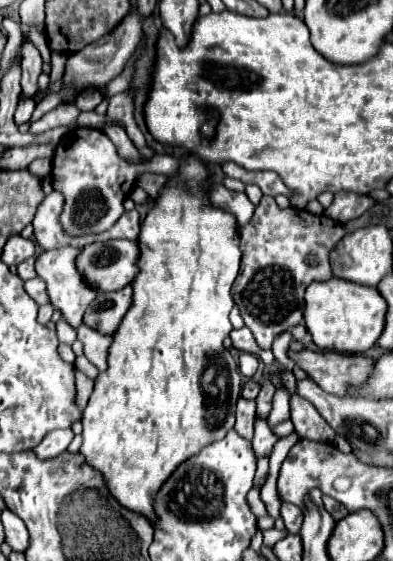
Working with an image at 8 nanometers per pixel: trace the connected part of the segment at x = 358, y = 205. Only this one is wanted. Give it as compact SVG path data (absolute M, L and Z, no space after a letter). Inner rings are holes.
M336 193L332 205L324 211L330 219L336 219L340 223L346 223L350 219L360 217L364 211L368 211L374 205L374 199L368 195L356 195L356 193Z

